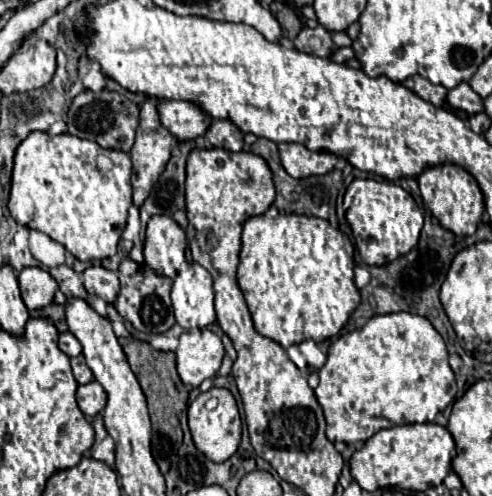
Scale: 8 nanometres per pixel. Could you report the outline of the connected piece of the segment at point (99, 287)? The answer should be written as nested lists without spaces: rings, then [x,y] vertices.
[[[101,264],[89,266],[83,272],[83,284],[85,284],[85,290],[89,294],[97,294],[105,302],[115,302],[115,298],[119,294],[117,274],[111,272],[111,270],[107,270],[107,268],[103,268]]]

